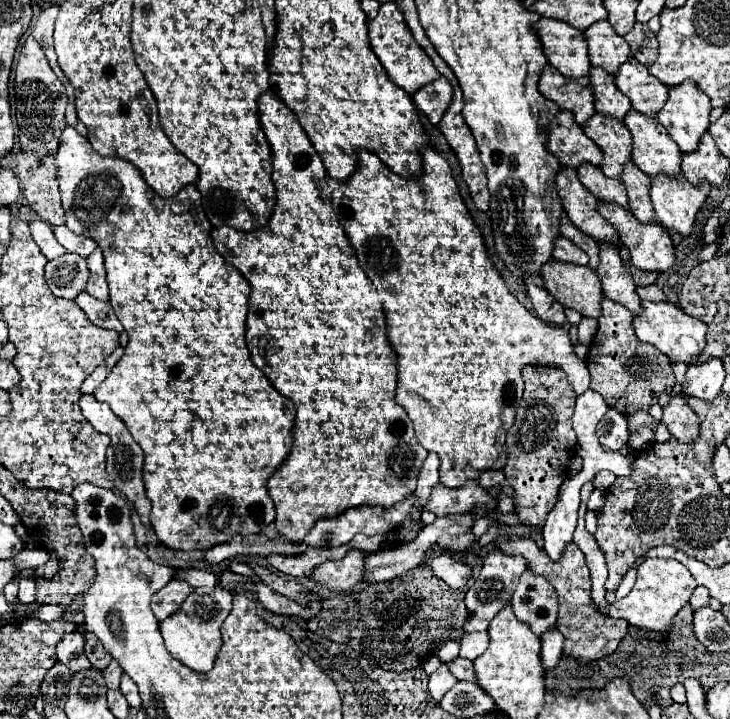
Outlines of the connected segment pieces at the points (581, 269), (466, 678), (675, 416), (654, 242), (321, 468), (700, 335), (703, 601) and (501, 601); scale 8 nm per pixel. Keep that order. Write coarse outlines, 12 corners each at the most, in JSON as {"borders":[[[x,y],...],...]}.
{"borders":[[[589,266],[543,268],[549,294],[565,308],[595,320],[605,298]],[[457,658],[447,662],[457,680],[477,684],[473,662]],[[681,394],[661,422],[679,442],[699,436],[699,418]],[[607,202],[599,214],[619,232],[631,264],[647,272],[669,272],[675,246],[659,224]],[[275,92],[269,226],[211,232],[295,402],[277,532],[415,492],[379,292]],[[643,302],[639,340],[671,362],[691,364],[705,348],[705,322],[671,302]],[[697,586],[689,604],[693,610],[709,604],[709,594],[703,586]],[[489,552],[465,594],[465,632],[481,632],[511,602],[523,556]]]}

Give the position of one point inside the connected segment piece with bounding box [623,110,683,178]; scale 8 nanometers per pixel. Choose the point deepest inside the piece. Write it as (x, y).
(654, 152)

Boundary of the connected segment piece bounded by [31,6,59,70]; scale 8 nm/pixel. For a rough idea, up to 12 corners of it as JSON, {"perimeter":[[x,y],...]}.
{"perimeter":[[59,8],[43,10],[31,32],[53,70],[57,56],[51,38]]}

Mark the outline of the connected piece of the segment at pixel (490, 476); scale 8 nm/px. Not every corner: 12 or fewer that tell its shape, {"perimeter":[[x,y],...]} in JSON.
{"perimeter":[[487,470],[479,478],[485,490],[499,486],[505,476],[501,470]]}

